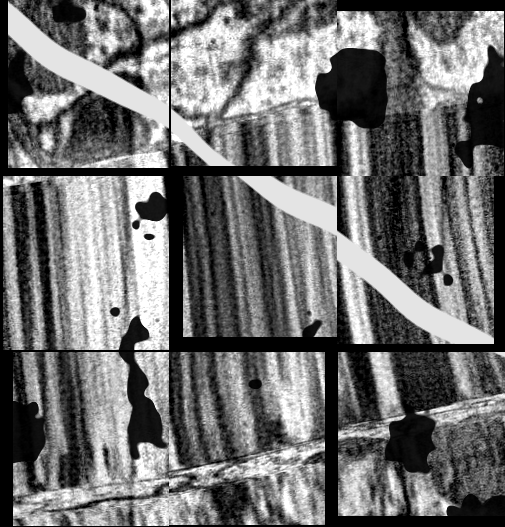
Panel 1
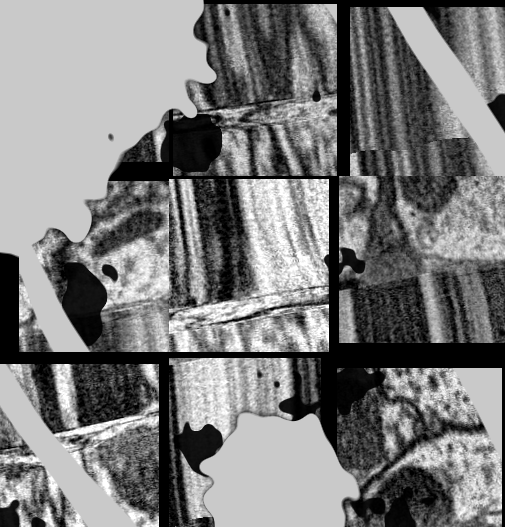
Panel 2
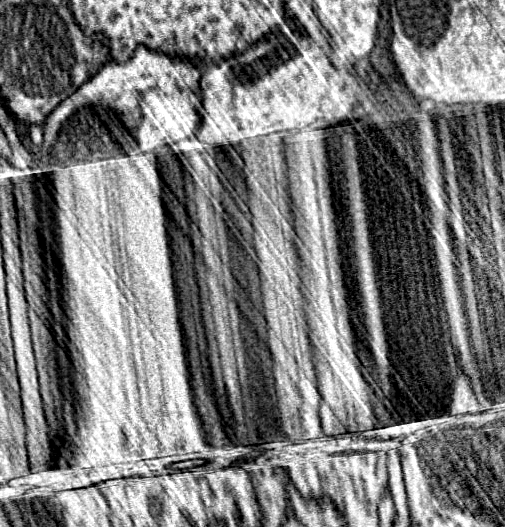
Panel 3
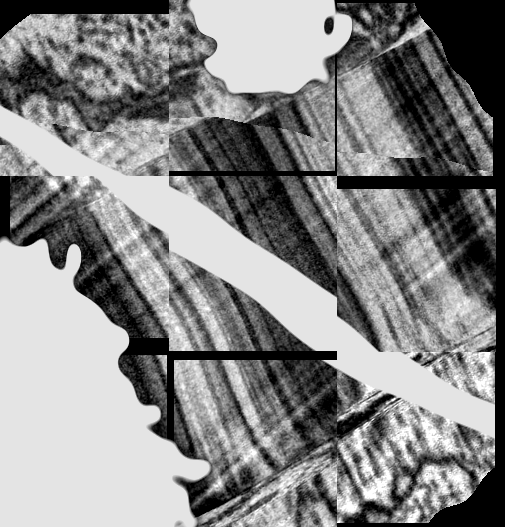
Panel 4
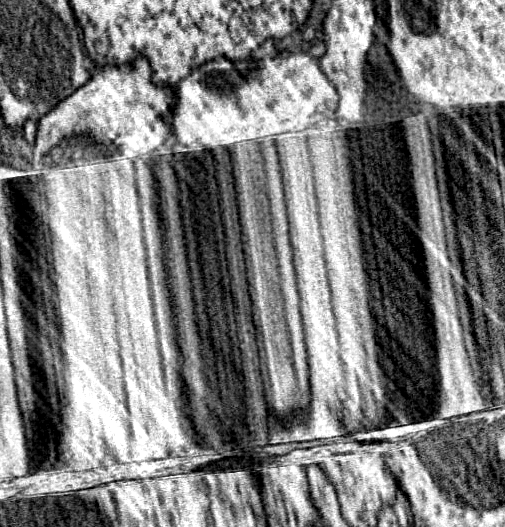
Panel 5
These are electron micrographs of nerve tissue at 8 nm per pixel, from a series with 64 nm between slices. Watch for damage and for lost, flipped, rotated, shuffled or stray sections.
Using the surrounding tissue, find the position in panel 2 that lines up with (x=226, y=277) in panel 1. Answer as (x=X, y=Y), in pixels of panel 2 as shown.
(x=369, y=128)

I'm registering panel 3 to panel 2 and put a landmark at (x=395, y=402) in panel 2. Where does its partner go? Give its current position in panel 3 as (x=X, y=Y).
(x=88, y=25)

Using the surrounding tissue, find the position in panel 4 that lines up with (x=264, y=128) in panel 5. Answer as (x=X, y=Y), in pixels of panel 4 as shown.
(x=158, y=150)

